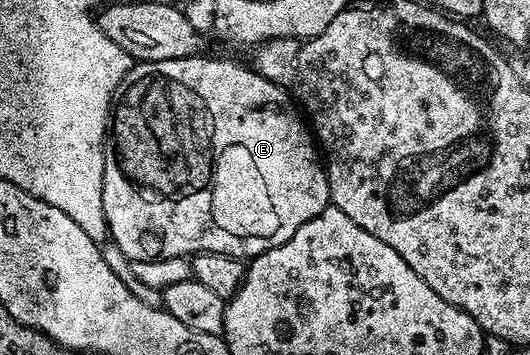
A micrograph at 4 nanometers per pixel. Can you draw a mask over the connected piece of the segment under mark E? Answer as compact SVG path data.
M204 54L171 61L134 62L123 81L111 108L107 128L107 150L103 173L103 213L107 217L109 239L119 245L132 262L155 262L165 258L186 258L203 253L227 253L248 261L255 255L275 249L295 237L297 230L311 221L325 207L330 206L329 177L319 154L315 136L307 126L294 100L279 85L267 81L252 66L236 63L233 59L205 59Z

